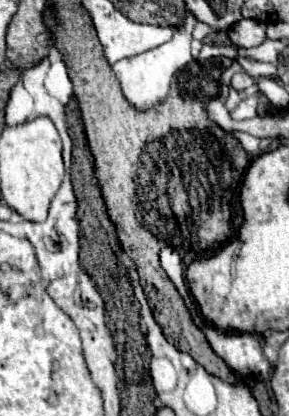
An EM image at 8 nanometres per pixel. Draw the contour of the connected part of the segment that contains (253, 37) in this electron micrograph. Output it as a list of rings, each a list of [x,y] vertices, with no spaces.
[[[240,19],[228,29],[228,37],[234,47],[256,47],[264,41],[266,37],[266,25],[254,19]]]

